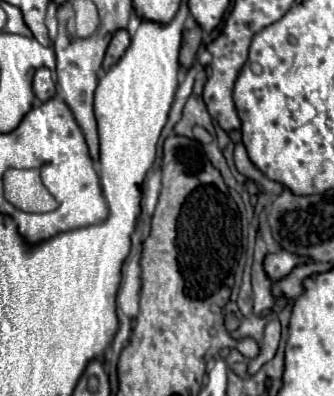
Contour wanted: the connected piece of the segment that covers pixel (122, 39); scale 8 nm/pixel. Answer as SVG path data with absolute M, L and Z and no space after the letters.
M126 29L116 31L114 37L112 37L112 41L110 41L110 45L108 45L108 49L106 49L104 69L112 67L112 65L124 55L124 51L128 49L128 45L130 45L130 35L128 35L128 31L126 31Z

